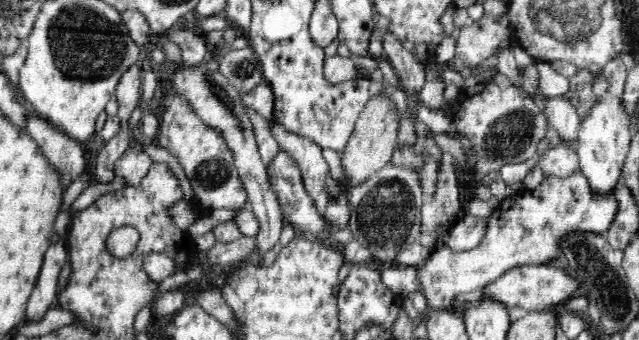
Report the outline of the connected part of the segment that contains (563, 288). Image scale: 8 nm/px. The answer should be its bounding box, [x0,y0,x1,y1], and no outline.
[482,264,580,311]

